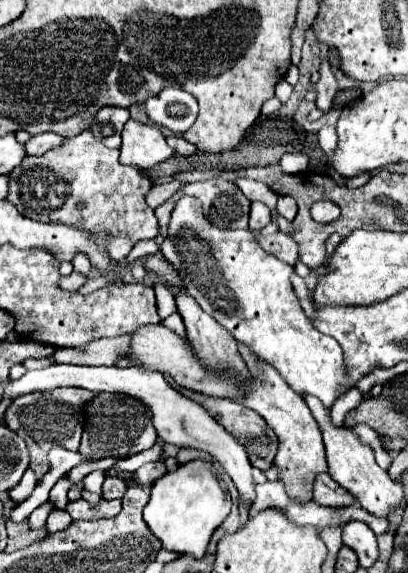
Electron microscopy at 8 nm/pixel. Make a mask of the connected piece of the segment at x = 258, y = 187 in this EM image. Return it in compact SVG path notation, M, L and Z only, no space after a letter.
M238 178L236 180L238 188L242 190L242 194L248 198L248 200L260 200L264 202L272 212L276 210L276 200L278 200L278 194L274 190L270 190L264 182L260 180L250 180L250 178Z

